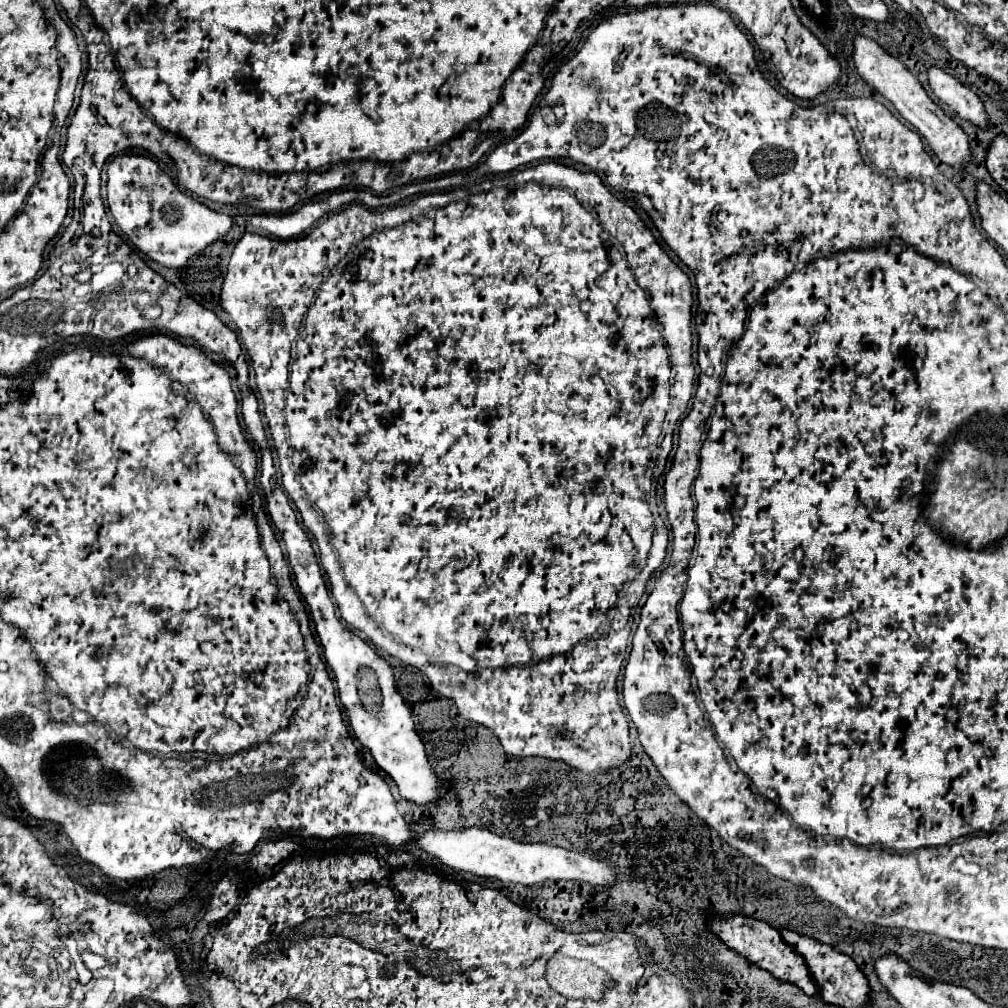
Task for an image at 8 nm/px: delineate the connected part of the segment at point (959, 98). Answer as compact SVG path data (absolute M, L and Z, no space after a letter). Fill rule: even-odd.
M929 68L929 84L931 84L931 90L935 92L935 96L941 102L949 104L963 120L969 120L983 130L987 130L991 126L989 116L987 116L979 96L975 92L971 92L969 88L965 88L963 84L959 84L953 76L949 76L947 72L943 72L939 68Z

